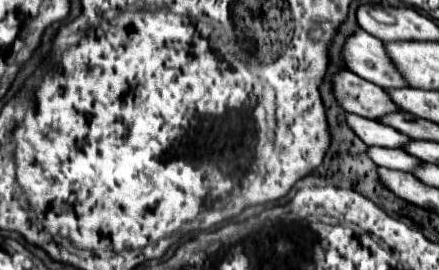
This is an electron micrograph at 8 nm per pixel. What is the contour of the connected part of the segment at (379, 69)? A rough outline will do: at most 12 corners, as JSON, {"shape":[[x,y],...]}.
{"shape":[[365,30],[347,40],[351,72],[381,86],[407,80],[385,44]]}

